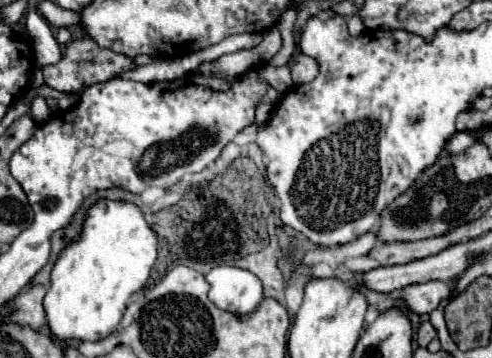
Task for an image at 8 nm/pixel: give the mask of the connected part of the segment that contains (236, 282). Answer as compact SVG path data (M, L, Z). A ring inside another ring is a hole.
M217 265L213 267L213 271L209 271L205 275L207 283L211 285L209 289L209 299L225 309L225 311L231 311L231 313L251 313L261 301L263 301L263 289L261 289L261 281L247 269L241 269L241 267L231 267L231 265Z

